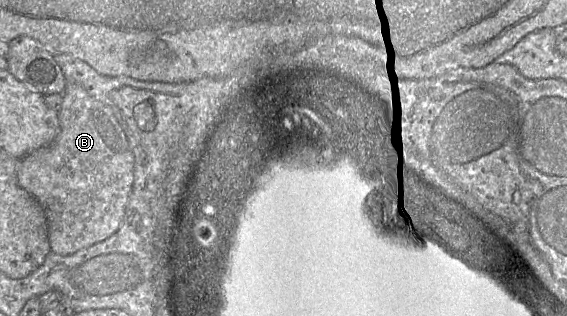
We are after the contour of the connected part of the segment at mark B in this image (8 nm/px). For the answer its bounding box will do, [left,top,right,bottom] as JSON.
[16,84,135,256]

